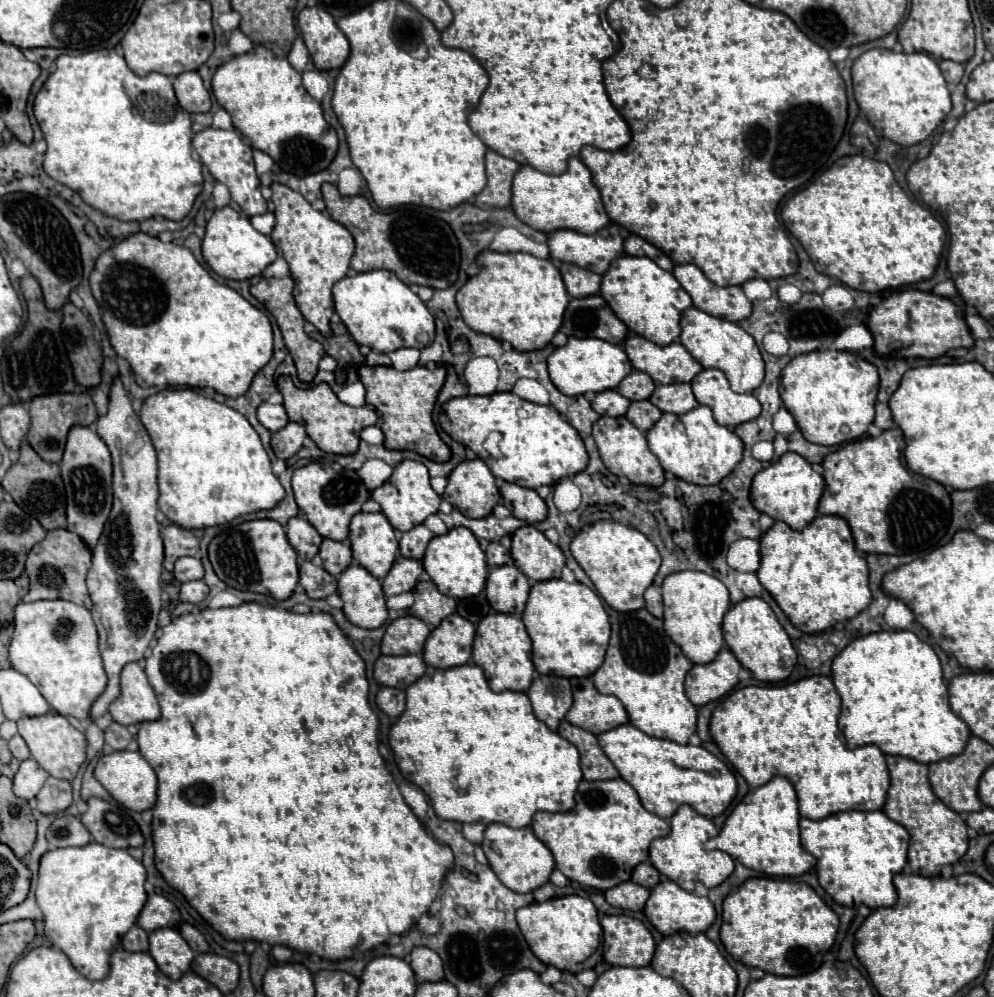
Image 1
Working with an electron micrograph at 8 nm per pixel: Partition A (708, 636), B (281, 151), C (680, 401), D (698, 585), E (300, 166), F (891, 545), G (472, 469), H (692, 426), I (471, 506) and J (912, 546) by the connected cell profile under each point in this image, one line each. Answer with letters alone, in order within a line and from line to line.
A D
B E
C
F J
G I
H

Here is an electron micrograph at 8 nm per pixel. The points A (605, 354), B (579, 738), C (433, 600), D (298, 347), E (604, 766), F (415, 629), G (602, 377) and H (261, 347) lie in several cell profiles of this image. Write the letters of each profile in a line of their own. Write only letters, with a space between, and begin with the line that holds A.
A G
B E
C
D
F
H

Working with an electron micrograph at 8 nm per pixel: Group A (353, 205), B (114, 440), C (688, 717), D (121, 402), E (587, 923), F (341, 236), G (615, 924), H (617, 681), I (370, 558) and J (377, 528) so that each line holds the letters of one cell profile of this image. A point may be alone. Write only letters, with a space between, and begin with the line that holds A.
A
B D
C H
E
F
G
I J

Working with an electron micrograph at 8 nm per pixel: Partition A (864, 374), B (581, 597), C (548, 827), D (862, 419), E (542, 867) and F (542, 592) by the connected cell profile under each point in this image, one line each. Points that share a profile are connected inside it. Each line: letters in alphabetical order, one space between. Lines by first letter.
A D
B F
C
E

